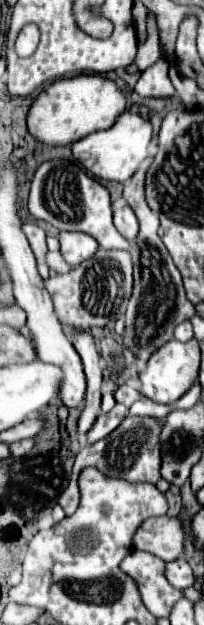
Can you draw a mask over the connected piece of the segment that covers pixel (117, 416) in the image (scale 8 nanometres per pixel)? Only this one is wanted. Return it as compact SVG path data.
M115 405L109 413L99 415L97 423L93 423L93 429L89 429L89 433L87 433L87 445L107 437L113 429L117 429L117 425L125 419L125 415L127 415L127 407L125 405Z

